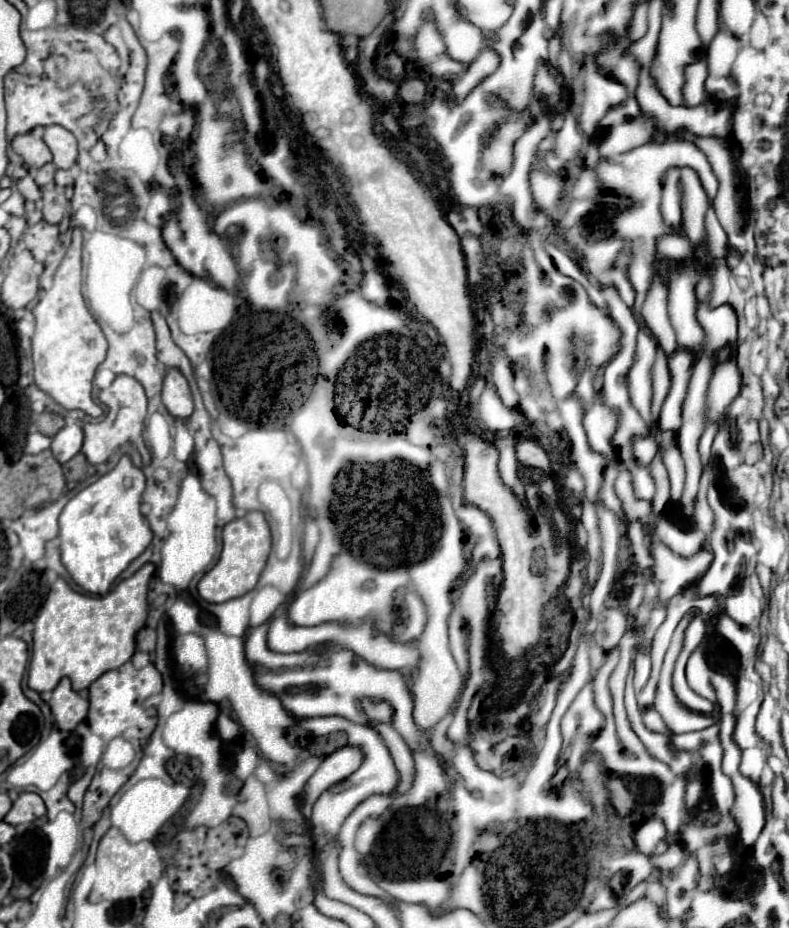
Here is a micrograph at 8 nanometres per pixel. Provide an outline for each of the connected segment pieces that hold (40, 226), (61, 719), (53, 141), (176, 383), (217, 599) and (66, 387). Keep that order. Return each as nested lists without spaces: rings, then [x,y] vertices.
[[[40,221],[40,223],[32,225],[26,231],[26,235],[24,235],[22,241],[32,251],[32,255],[34,255],[36,261],[44,261],[52,253],[52,249],[56,247],[58,235],[60,235],[58,225],[50,225],[46,221]]]
[[[66,677],[52,691],[52,699],[48,703],[60,731],[72,731],[88,713],[88,699],[82,699],[70,687],[70,681]]]
[[[48,125],[44,131],[44,143],[50,147],[54,155],[52,163],[58,169],[70,169],[76,163],[78,145],[76,145],[76,137],[68,129],[60,125]]]
[[[166,369],[162,383],[162,403],[170,411],[170,415],[186,419],[192,413],[192,395],[186,377],[180,369]]]
[[[250,511],[240,519],[230,521],[222,531],[222,553],[218,563],[200,579],[198,593],[208,603],[222,603],[234,597],[242,597],[252,591],[258,583],[258,577],[266,565],[270,553],[270,527],[262,511]]]
[[[74,229],[72,245],[54,275],[52,287],[42,293],[38,305],[32,309],[33,319],[36,317],[36,331],[32,336],[17,336],[21,350],[23,345],[31,347],[28,356],[22,356],[18,348],[19,374],[21,370],[34,370],[36,385],[44,393],[48,393],[58,405],[62,405],[64,409],[86,411],[90,417],[100,417],[102,409],[92,401],[92,379],[96,367],[106,357],[108,343],[100,325],[90,315],[80,289],[82,289],[82,231]]]

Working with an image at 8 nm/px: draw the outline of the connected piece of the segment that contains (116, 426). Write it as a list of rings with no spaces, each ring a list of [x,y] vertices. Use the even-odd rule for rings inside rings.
[[[120,375],[120,377],[114,379],[114,383],[106,391],[100,393],[100,401],[108,407],[108,415],[98,423],[84,423],[82,453],[86,455],[86,459],[92,465],[104,463],[114,449],[118,449],[124,443],[132,443],[138,449],[138,453],[142,455],[144,465],[150,465],[150,451],[146,449],[146,445],[142,441],[142,427],[144,427],[146,405],[148,405],[142,385],[136,379],[128,377],[128,375]]]

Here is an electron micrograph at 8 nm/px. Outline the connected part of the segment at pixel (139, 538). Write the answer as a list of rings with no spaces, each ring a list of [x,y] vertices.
[[[122,457],[118,465],[102,475],[98,481],[82,489],[78,495],[74,495],[68,505],[60,513],[60,551],[62,551],[62,563],[68,569],[70,577],[76,585],[80,585],[84,591],[94,595],[106,595],[116,581],[116,577],[134,561],[138,555],[144,553],[144,549],[152,541],[152,531],[140,513],[142,503],[142,491],[144,491],[144,473],[132,465],[130,457]]]

